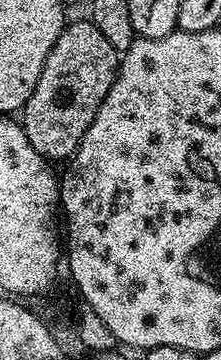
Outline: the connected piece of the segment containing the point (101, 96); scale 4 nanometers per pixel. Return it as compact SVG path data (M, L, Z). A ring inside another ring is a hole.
M84 20L84 22L75 22L72 26L71 23L64 25L61 36L57 36L57 44L53 44L53 52L49 52L49 56L45 60L45 68L41 68L41 76L37 80L37 88L33 88L33 96L29 96L29 100L25 103L21 111L21 125L25 136L29 136L29 144L33 144L33 148L37 148L37 152L42 158L48 160L64 158L64 160L67 160L74 155L75 149L81 144L81 140L85 136L85 132L89 132L89 124L93 124L93 120L97 116L97 108L101 108L101 104L105 100L109 88L115 83L119 72L120 61L120 51L115 50L113 44L109 44L109 40L105 40L105 36L101 36L101 32L95 27L94 22Z

